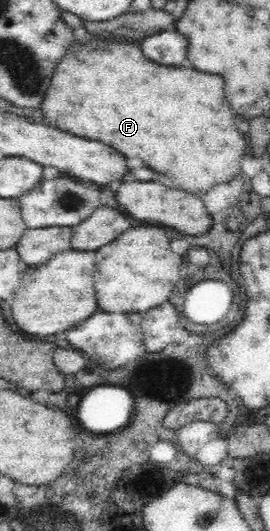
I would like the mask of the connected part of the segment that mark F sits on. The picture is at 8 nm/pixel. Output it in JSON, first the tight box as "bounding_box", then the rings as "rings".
{"bounding_box":[40,37,247,194],"rings":[[[92,37],[86,43],[80,43],[75,40],[71,47],[67,48],[63,59],[57,63],[57,67],[53,70],[51,85],[47,88],[47,95],[44,95],[40,109],[44,112],[46,121],[51,125],[61,129],[61,131],[69,132],[73,135],[78,135],[82,138],[87,138],[95,141],[100,141],[108,146],[111,146],[123,156],[139,157],[145,164],[157,173],[167,175],[171,181],[175,181],[174,185],[179,183],[181,189],[189,193],[195,194],[203,190],[209,190],[218,183],[229,183],[241,177],[241,158],[247,151],[245,145],[244,134],[237,130],[235,121],[236,118],[231,111],[231,106],[228,101],[225,101],[224,79],[216,73],[205,73],[195,68],[182,66],[166,66],[149,60],[143,56],[140,42],[129,42],[128,40],[117,39],[115,37]]]}

